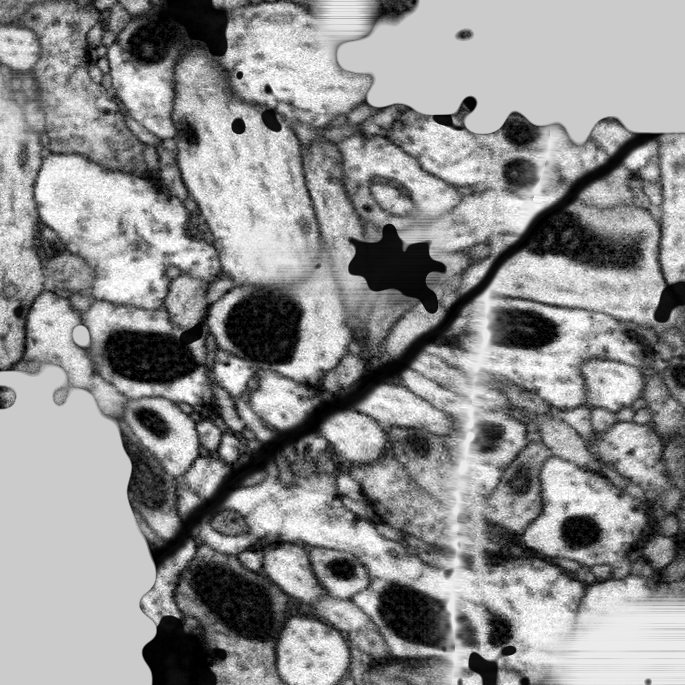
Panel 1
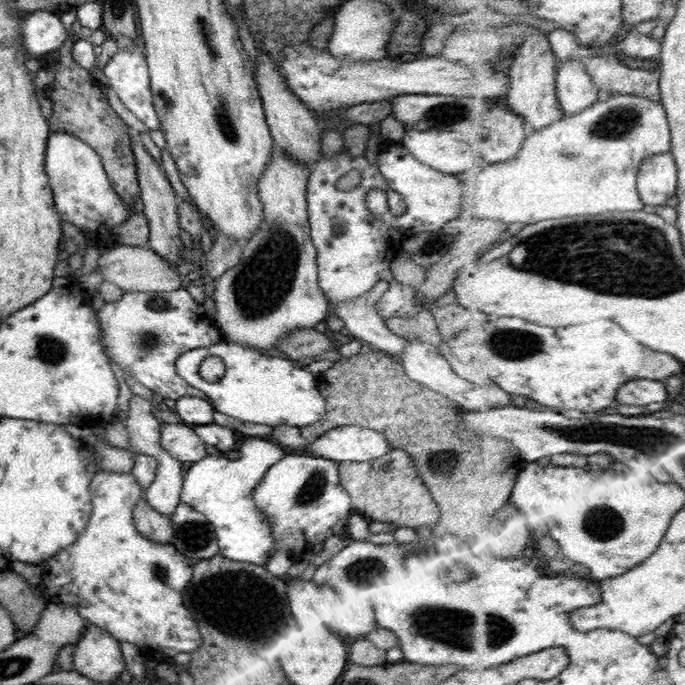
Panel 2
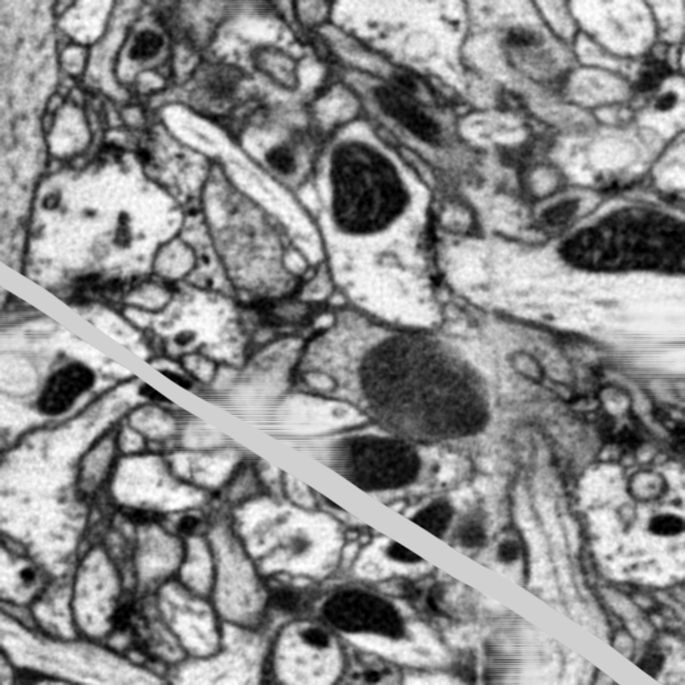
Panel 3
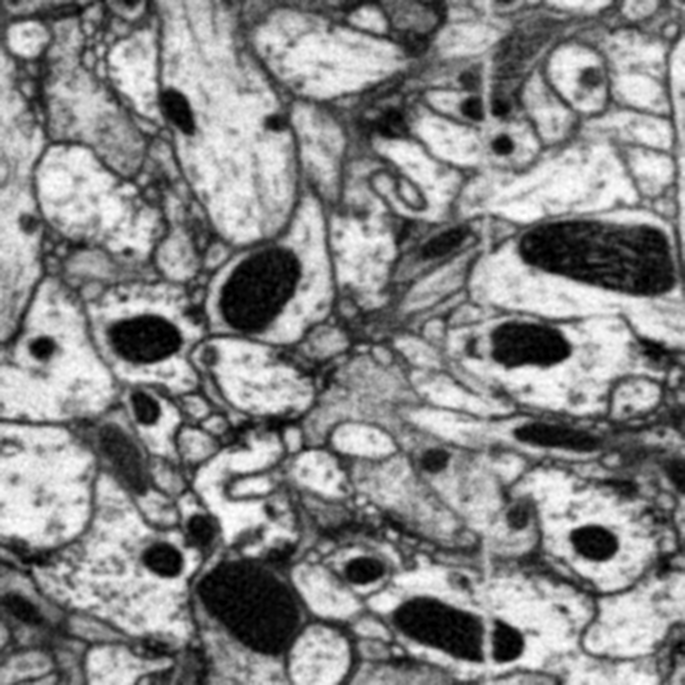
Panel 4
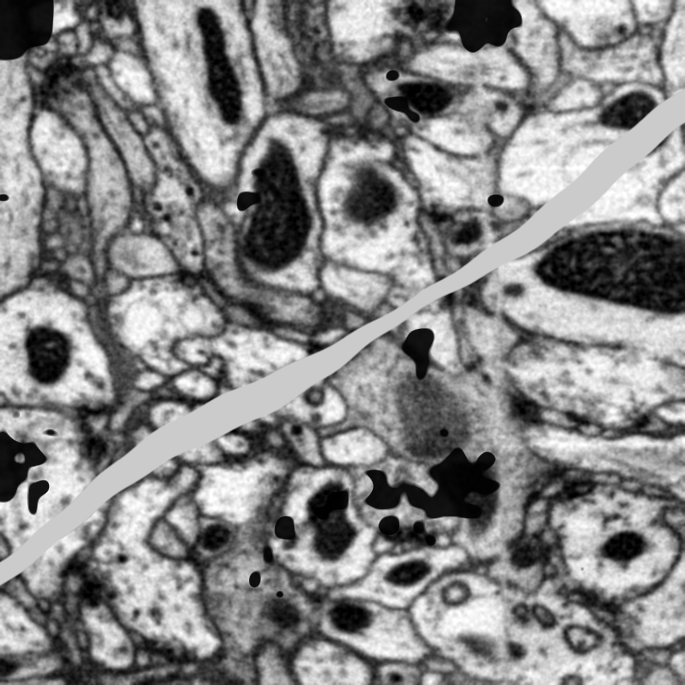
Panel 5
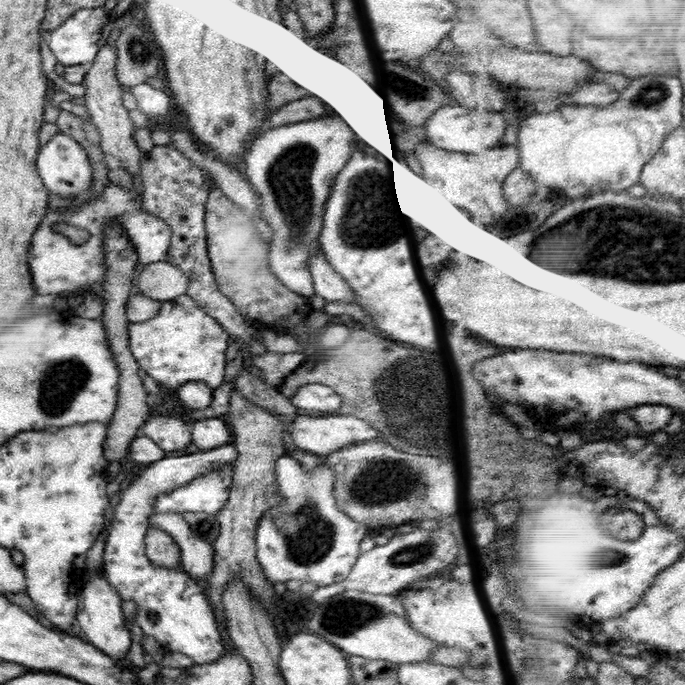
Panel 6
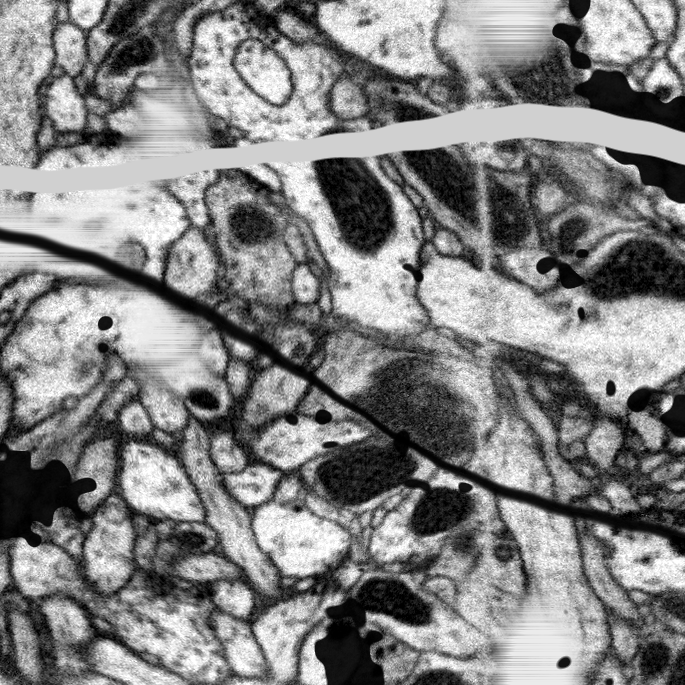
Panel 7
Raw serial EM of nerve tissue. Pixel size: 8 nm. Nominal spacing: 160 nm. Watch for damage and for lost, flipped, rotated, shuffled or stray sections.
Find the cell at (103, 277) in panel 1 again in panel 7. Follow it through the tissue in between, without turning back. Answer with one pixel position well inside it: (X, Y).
(65, 106)

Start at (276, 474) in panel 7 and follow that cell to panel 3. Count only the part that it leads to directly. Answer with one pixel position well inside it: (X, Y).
(212, 470)

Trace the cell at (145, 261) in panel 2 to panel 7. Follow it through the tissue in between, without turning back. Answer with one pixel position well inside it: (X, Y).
(190, 267)

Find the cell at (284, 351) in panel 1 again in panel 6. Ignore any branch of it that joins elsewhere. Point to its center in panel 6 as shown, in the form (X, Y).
(294, 166)

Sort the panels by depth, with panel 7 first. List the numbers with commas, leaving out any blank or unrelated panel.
7, 3, 6, 5, 2, 4, 1

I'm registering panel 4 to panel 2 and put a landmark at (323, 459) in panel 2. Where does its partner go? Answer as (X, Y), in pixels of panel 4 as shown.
(322, 450)

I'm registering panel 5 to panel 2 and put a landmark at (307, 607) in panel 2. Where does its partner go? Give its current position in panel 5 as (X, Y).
(333, 616)

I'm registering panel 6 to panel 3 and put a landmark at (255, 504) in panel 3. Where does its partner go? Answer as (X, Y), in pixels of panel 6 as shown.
(263, 508)

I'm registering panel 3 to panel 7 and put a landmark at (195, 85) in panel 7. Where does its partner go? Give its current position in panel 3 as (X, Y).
(200, 78)

